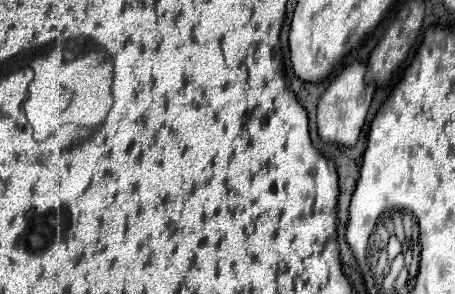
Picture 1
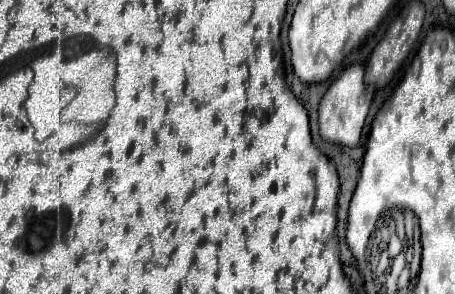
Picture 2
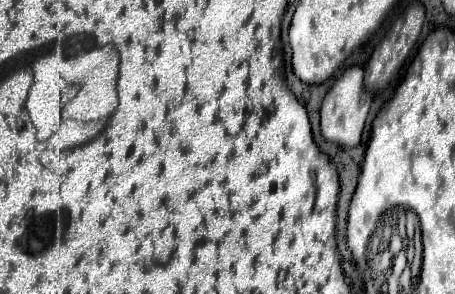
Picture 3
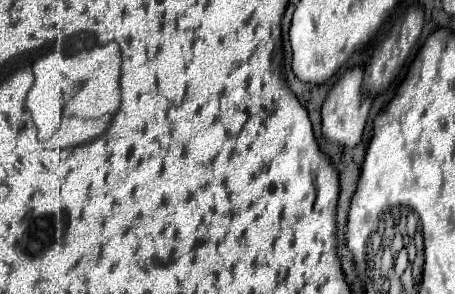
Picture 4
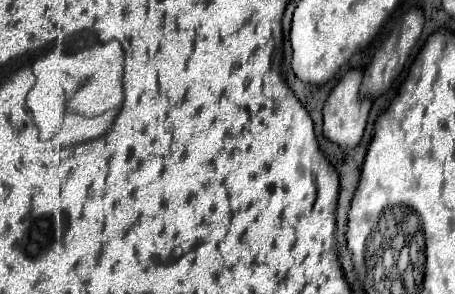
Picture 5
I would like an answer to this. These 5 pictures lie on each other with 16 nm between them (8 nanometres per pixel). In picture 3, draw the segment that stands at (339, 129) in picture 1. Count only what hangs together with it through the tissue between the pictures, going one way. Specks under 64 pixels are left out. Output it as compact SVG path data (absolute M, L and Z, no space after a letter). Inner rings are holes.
M354 64L342 72L342 76L330 86L322 104L320 104L320 134L328 142L340 146L356 146L362 136L362 128L372 104L372 92L364 88L364 68Z

